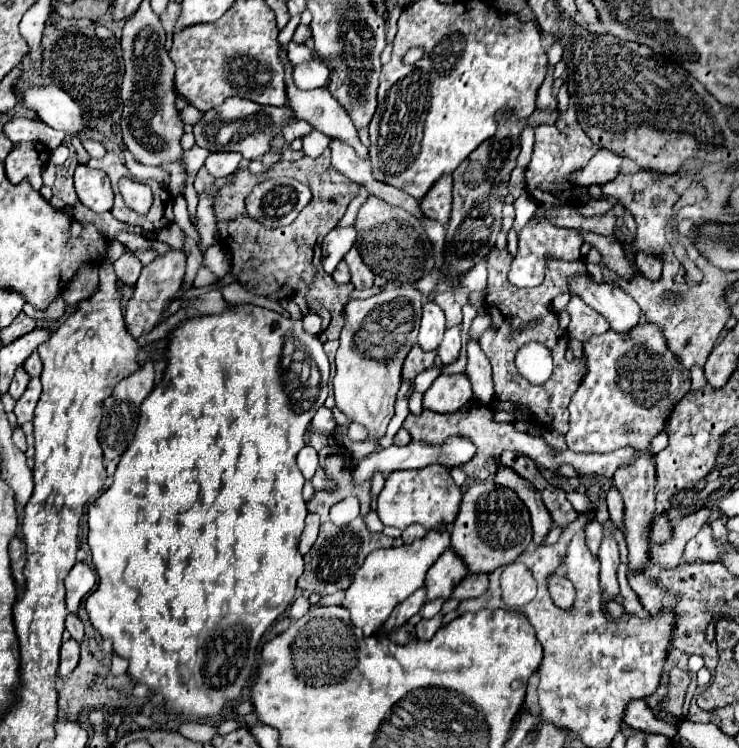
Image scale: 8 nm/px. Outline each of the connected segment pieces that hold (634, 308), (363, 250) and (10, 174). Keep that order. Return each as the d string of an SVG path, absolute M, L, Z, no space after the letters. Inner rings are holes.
M578 273L568 277L568 287L572 297L580 297L586 305L604 315L614 331L628 333L640 323L642 311L638 303L618 285L596 283L588 273Z
M370 195L368 201L360 207L354 227L358 231L356 247L360 251L360 257L374 271L374 275L406 285L406 283L418 281L426 271L434 267L432 243L420 219L416 219L414 215L408 215L404 209L392 207L382 199L376 199L374 195Z
M20 143L10 151L10 155L4 161L6 177L12 185L18 185L24 179L28 179L32 189L38 191L42 187L40 171L46 161L48 147L44 147L42 143Z

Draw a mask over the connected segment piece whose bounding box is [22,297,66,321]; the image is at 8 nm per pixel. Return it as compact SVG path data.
M56 297L56 299L50 303L50 307L48 307L46 311L36 311L36 309L30 307L30 305L24 305L22 311L24 311L28 317L36 319L36 321L58 321L58 319L64 315L66 307L64 307L62 297Z

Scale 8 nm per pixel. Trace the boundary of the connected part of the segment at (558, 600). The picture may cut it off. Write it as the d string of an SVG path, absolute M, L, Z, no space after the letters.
M552 575L548 585L550 585L550 595L552 595L552 601L556 603L556 607L570 609L572 603L574 603L574 597L576 597L576 591L574 591L572 583L564 577Z

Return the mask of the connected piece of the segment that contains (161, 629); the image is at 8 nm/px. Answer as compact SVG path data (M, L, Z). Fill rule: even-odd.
M236 305L218 315L202 315L202 317L192 317L178 323L168 333L164 377L152 389L152 393L144 399L140 407L134 441L130 443L128 451L124 451L124 455L120 457L110 489L106 489L94 503L88 505L88 545L90 545L92 561L96 565L96 573L100 579L96 591L86 601L90 621L100 631L102 637L112 639L114 651L120 657L126 657L130 661L130 667L128 667L130 677L138 683L146 683L148 687L152 687L152 691L162 693L166 699L166 707L174 713L208 717L208 715L220 713L224 703L232 701L232 697L240 697L244 685L250 679L250 669L254 667L256 649L262 635L286 611L286 607L294 599L296 579L304 571L304 561L302 561L302 555L298 553L298 539L304 529L304 519L308 515L306 503L302 499L304 477L296 465L296 455L306 443L304 433L314 413L324 405L328 397L328 377L330 377L330 363L318 335L306 333L302 327L302 321L294 323L278 315L276 311L262 309L256 305ZM288 331L294 331L294 335L306 345L312 361L318 365L322 373L320 393L316 397L316 403L304 413L296 413L292 409L290 395L286 393L286 385L284 385L282 369L280 369L284 335Z

